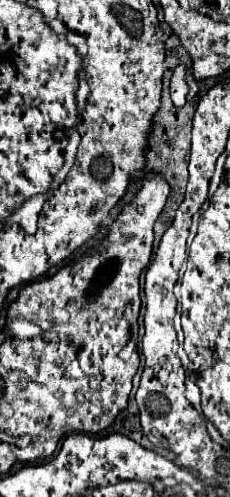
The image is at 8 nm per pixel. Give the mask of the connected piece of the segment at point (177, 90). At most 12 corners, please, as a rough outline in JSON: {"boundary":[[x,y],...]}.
{"boundary":[[186,67],[170,80],[170,96],[174,107],[186,103],[188,85],[184,81]]}

